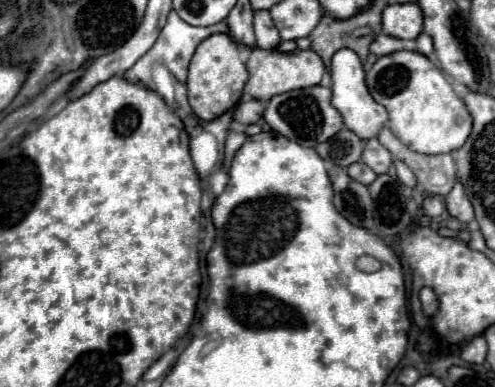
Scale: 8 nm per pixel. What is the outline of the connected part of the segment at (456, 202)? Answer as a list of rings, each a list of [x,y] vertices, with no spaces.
[[[455,183],[455,187],[451,189],[451,193],[445,197],[445,203],[447,203],[449,215],[453,215],[455,219],[459,219],[463,225],[467,225],[469,221],[475,219],[473,205],[469,203],[469,199],[467,199],[461,183]]]

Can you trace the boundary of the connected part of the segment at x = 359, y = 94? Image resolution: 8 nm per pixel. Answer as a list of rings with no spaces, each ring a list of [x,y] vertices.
[[[339,49],[331,59],[331,69],[329,71],[331,71],[331,81],[333,81],[333,85],[331,85],[331,91],[333,91],[331,103],[341,113],[347,129],[351,129],[361,139],[375,137],[379,133],[379,129],[387,123],[389,117],[387,117],[385,107],[381,107],[369,95],[369,89],[367,89],[367,83],[365,83],[365,69],[363,69],[363,63],[361,63],[359,55],[353,49]]]

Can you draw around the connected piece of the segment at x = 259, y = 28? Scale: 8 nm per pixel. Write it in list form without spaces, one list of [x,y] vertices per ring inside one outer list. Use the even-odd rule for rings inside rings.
[[[257,11],[255,13],[255,39],[257,39],[257,47],[259,49],[275,49],[277,43],[281,41],[277,27],[273,25],[273,19],[269,15],[269,11]]]

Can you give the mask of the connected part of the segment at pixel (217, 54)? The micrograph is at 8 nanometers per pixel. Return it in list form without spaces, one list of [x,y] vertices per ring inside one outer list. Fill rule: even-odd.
[[[211,35],[207,37],[195,51],[191,67],[189,67],[189,105],[199,119],[217,119],[225,111],[233,109],[243,93],[247,83],[247,69],[243,61],[243,53],[237,49],[229,35]]]

